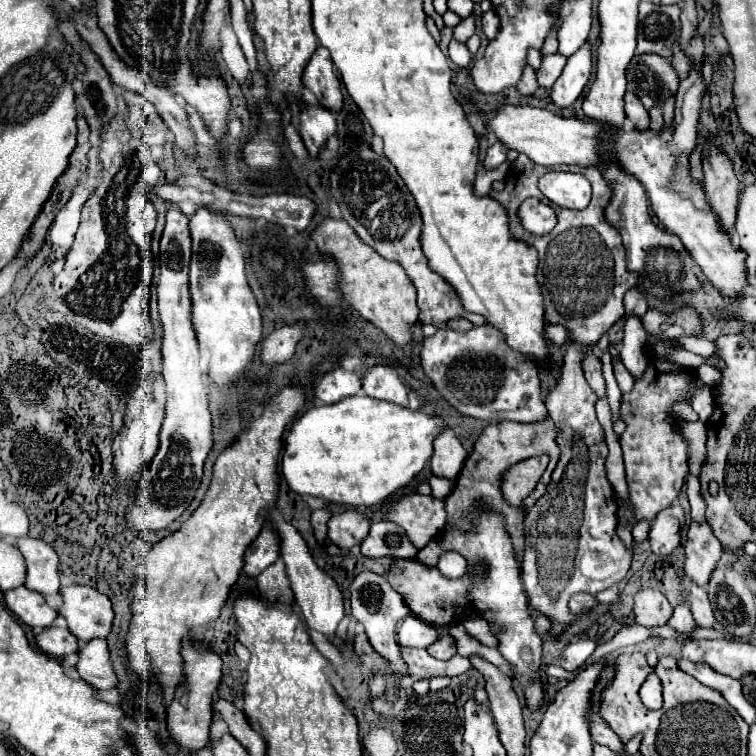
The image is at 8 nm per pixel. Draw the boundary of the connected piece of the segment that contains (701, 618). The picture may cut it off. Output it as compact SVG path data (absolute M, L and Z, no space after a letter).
M691 584L687 600L689 600L689 606L691 606L693 618L699 622L699 626L713 628L715 618L713 618L713 610L711 610L711 604L709 604L709 598L707 598L707 590L699 588L699 584Z

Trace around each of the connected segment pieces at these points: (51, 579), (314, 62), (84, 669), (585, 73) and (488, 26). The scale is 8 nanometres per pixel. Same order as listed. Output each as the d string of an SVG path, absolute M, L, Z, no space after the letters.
M19 538L17 548L25 558L25 586L29 590L41 592L43 596L57 596L59 594L59 556L55 550L37 538Z
M319 46L311 56L311 60L307 62L301 82L315 94L317 102L327 110L337 112L343 108L341 84L333 72L333 62L329 58L329 52L323 46Z
M101 638L89 640L85 644L79 646L79 662L75 666L75 670L79 672L79 676L93 688L115 688L117 678L109 660L109 650L107 650L107 642Z
M585 44L573 56L567 58L567 66L563 74L557 78L557 82L551 88L549 94L551 102L559 110L569 108L579 98L585 84L589 82L589 74L591 74L591 50Z
M491 9L484 12L480 19L483 33L489 40L492 40L500 30L500 18L496 12Z

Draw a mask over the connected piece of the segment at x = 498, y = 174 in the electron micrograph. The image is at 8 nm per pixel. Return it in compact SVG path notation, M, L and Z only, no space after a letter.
M503 162L499 168L495 170L485 170L479 166L477 170L477 178L475 178L475 194L477 196L485 196L489 190L491 190L491 184L495 180L503 180L505 178L505 172L509 168L509 162Z

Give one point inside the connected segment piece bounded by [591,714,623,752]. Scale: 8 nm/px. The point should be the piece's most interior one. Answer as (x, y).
(600, 732)

